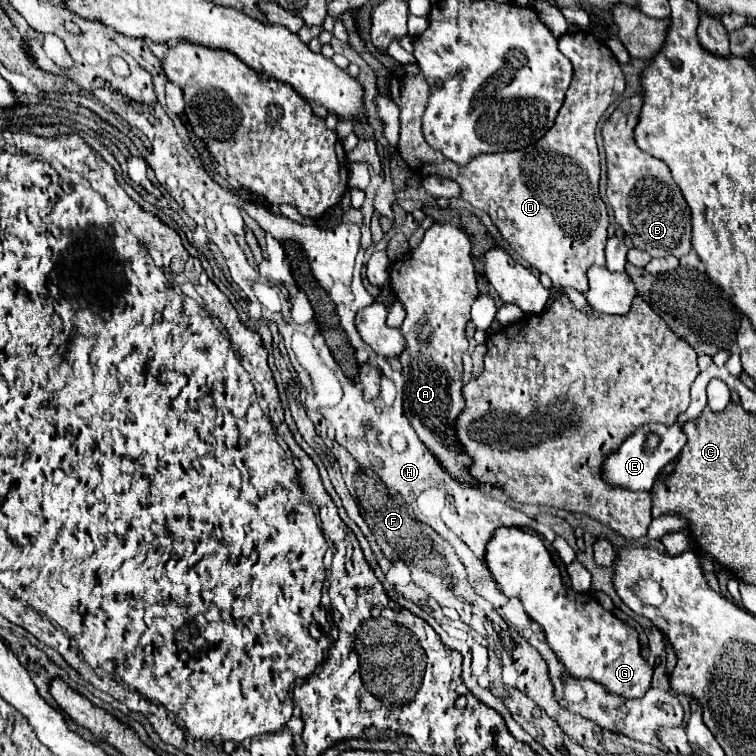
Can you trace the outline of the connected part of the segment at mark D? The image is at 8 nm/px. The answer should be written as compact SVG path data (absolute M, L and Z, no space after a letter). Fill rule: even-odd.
M578 30L572 34L564 34L560 38L560 52L568 56L568 60L572 62L574 74L554 126L544 134L542 140L538 140L536 144L524 150L504 152L504 154L480 154L472 158L466 166L454 164L444 154L424 144L420 132L420 116L424 112L424 102L428 102L428 86L416 64L404 64L390 72L390 98L400 108L398 152L402 160L412 168L412 172L422 178L440 176L456 182L462 190L460 198L472 204L474 208L490 214L502 238L516 250L520 258L524 258L536 270L548 274L554 286L572 286L584 294L588 290L586 270L590 266L604 266L604 246L606 246L606 228L608 228L606 206L598 194L600 158L594 140L594 130L604 110L614 100L618 100L620 94L624 92L624 74L620 70L618 60L608 50L608 46L602 40L598 40L592 32Z

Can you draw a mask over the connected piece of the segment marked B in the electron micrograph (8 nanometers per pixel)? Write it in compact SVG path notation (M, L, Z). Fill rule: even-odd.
M634 94L624 98L612 116L602 124L602 138L606 150L606 170L608 184L606 196L614 210L616 222L622 226L624 234L630 236L636 248L644 248L650 256L684 256L692 250L690 246L690 208L678 188L678 184L670 176L670 168L642 152L634 140L634 128L640 118L644 98L642 94Z

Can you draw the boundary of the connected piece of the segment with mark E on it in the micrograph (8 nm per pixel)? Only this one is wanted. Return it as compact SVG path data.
M644 424L640 426L620 448L618 452L610 454L606 462L602 464L602 476L610 484L624 486L628 490L650 490L654 486L656 474L674 458L680 454L680 450L686 444L686 434L682 432L682 426L672 424Z

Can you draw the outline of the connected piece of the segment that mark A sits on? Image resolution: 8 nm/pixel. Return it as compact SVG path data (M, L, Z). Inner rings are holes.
M432 224L418 248L392 264L390 284L406 310L406 318L400 326L408 340L408 348L400 356L406 380L404 414L418 438L454 480L466 486L478 486L480 482L468 470L472 458L456 438L456 418L464 410L462 354L468 350L464 330L470 320L472 300L480 294L476 288L470 238L464 230L450 224Z

